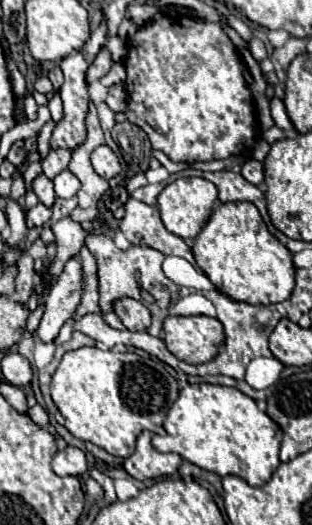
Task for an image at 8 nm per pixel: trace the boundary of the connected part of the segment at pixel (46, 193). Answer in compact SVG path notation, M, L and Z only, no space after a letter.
M38 174L34 180L32 180L32 192L38 196L38 200L46 206L52 206L54 204L54 184L50 178L46 178L46 174Z

